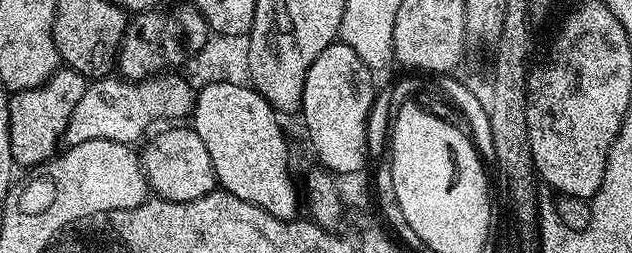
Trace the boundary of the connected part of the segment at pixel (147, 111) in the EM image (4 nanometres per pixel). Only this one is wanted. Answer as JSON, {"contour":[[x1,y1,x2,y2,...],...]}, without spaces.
{"contour":[[162,73,149,79,130,81,124,77,94,79,88,84,71,121,65,130,64,142,74,147,88,139,106,139,130,145,160,119,181,121,192,116,195,87,192,87,181,73]]}

